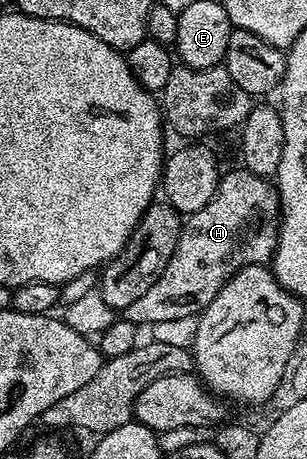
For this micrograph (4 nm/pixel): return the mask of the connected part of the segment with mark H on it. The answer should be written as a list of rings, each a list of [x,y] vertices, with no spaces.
[[[237,167],[233,173],[225,172],[220,178],[220,187],[202,207],[202,211],[191,214],[183,222],[178,247],[174,247],[174,255],[170,255],[170,263],[166,263],[166,271],[142,295],[142,299],[130,303],[126,311],[129,318],[134,319],[140,327],[151,327],[158,323],[166,323],[166,319],[186,319],[203,313],[204,308],[211,303],[214,295],[222,291],[222,287],[232,274],[237,273],[247,265],[267,266],[272,254],[276,251],[276,239],[280,232],[280,195],[275,184],[267,177],[259,177],[243,167]]]

